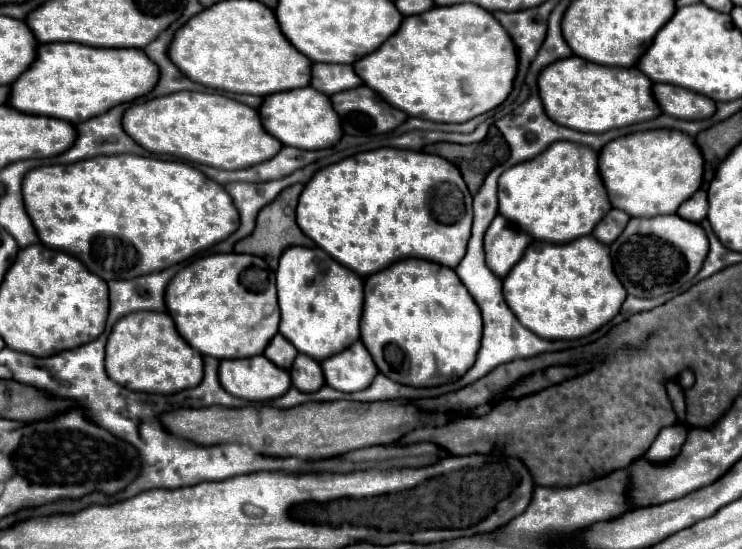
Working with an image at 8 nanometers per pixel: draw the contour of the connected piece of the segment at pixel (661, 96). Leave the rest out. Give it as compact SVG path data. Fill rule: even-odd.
M654 84L654 98L664 114L680 120L706 120L716 112L716 102L680 86Z

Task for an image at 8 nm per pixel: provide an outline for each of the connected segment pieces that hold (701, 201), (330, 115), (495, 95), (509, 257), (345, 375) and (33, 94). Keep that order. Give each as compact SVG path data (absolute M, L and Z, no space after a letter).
M698 190L692 198L688 198L676 214L680 214L680 218L688 220L688 222L702 222L706 218L706 212L708 212L708 200L706 200L706 192L704 190Z
M306 86L304 90L272 94L264 98L264 104L258 112L262 116L264 128L284 146L294 146L302 150L322 150L334 146L342 138L340 118L336 118L336 110L332 110L330 98L326 94L320 94L318 90L312 90L312 86Z
M456 4L456 6L436 6L424 14L416 14L416 16L406 16L400 30L388 38L388 42L384 42L384 46L380 46L376 52L360 58L354 64L356 74L360 74L360 78L364 80L366 86L372 86L372 90L376 90L388 104L396 106L398 110L404 110L408 116L416 116L416 118L426 118L432 122L468 122L496 106L500 106L512 92L514 88L514 78L516 78L516 46L512 46L512 38L508 38L508 32L504 30L504 26L500 26L500 22L496 22L496 18L492 16L492 12L476 6L476 4Z
M496 216L486 230L484 236L484 250L486 250L486 264L498 276L506 278L512 266L522 258L524 250L528 248L530 238L522 230L508 224L504 216Z
M358 340L348 350L334 354L322 362L326 384L340 392L360 392L368 388L378 374L372 356Z
M40 44L34 64L12 84L10 104L26 114L44 114L80 124L118 104L132 102L154 90L160 68L142 50L90 48L84 44Z

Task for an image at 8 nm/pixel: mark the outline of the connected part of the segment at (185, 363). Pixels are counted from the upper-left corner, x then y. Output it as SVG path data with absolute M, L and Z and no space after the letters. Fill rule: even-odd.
M136 312L120 318L106 342L106 374L120 386L144 394L176 394L198 386L202 380L202 356L176 332L166 312Z

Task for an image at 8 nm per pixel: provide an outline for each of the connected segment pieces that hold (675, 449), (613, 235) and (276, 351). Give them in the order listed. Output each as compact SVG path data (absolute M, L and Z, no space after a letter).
M674 424L660 430L660 434L652 442L644 458L650 462L666 462L674 458L680 452L680 446L684 444L686 434L688 434L688 426L682 426L682 424Z
M610 210L596 226L596 230L592 232L592 236L602 242L602 244L612 244L624 230L624 226L628 224L628 214L624 214L622 210Z
M276 334L276 336L270 340L268 348L264 350L264 356L266 356L270 362L274 362L276 366L282 366L284 370L288 370L288 368L292 366L292 362L296 360L298 350L296 350L282 334Z

